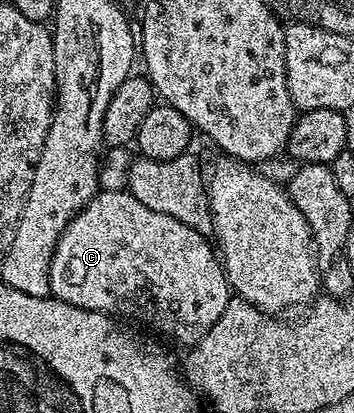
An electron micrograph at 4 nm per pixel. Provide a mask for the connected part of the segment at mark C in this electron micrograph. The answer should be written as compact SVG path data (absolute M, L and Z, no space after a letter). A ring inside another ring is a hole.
M111 188L101 189L77 212L74 220L66 224L50 260L48 288L51 297L66 304L111 314L117 320L141 322L181 342L184 348L195 346L210 328L214 328L214 320L222 316L230 297L224 267L213 243L205 235L182 224L182 220L174 220L174 216L138 204L132 194Z

